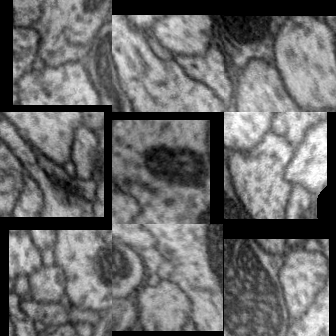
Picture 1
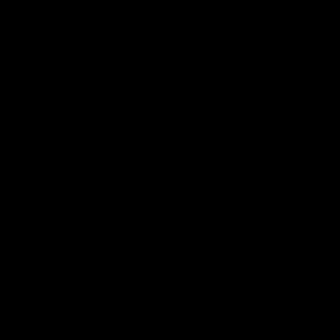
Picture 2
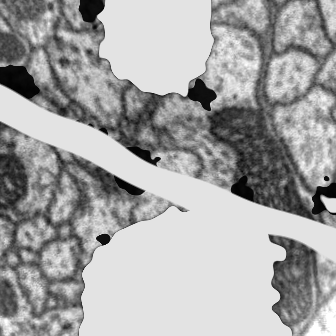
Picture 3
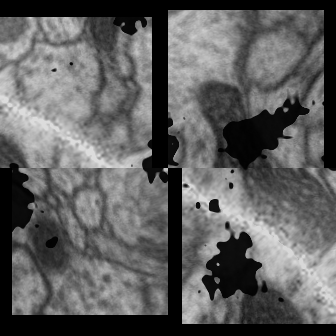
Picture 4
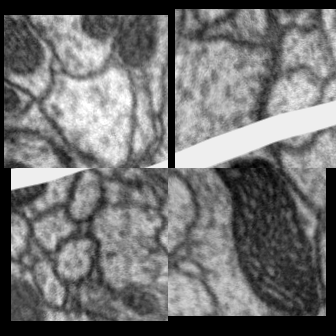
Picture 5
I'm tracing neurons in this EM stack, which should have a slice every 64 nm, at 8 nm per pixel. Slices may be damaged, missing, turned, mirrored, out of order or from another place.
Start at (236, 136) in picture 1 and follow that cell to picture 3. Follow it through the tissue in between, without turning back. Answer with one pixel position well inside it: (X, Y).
(291, 73)

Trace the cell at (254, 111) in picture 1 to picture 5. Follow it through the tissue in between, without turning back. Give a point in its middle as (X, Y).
(302, 48)

